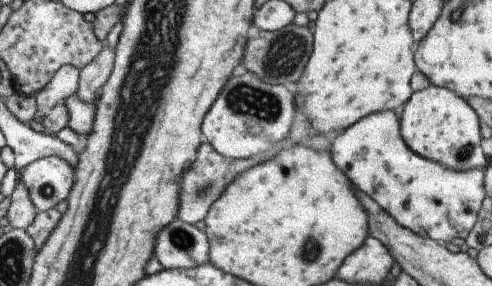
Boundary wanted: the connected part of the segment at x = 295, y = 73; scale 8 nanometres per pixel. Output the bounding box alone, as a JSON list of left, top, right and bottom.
[244,23,313,84]

